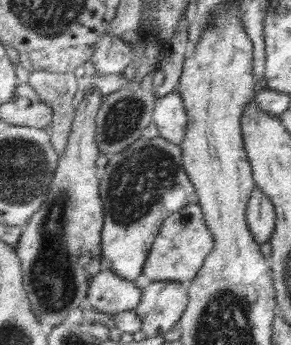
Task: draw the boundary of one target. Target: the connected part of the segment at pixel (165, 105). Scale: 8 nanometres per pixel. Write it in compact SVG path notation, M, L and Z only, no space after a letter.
M172 91L158 99L153 123L164 139L183 145L187 134L187 109L180 93Z

